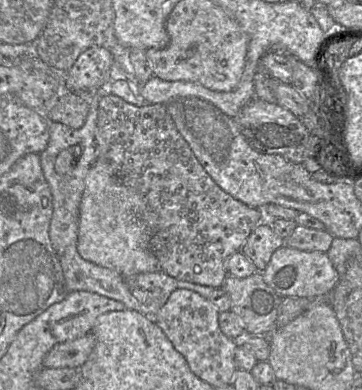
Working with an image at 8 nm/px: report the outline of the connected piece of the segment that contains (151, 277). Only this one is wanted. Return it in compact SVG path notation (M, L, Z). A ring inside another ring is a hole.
M91 94L89 112L85 123L79 129L72 129L58 122L49 123L49 141L47 147L39 153L44 177L50 187L53 199L53 213L49 228L51 244L59 258L64 279L69 292L89 291L122 302L126 309L138 311L146 316L154 316L166 303L176 289L188 289L197 292L209 300L214 288L173 278L158 270L152 273L140 273L123 277L117 272L84 260L77 251L79 206L89 169L96 161L96 130L98 118L98 97ZM160 288L161 297L152 303L140 302L130 290L150 290Z

